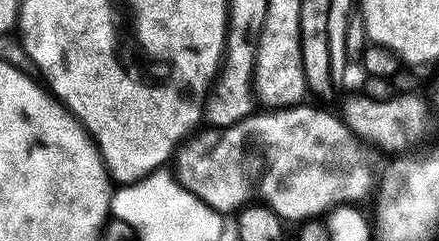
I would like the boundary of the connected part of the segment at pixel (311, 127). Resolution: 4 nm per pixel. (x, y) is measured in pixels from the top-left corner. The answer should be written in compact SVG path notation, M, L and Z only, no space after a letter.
M309 105L288 106L285 110L269 108L261 112L265 114L248 114L246 118L239 120L239 124L224 128L205 128L194 133L175 156L176 179L183 188L222 216L232 215L242 206L252 203L256 194L261 197L258 199L264 205L270 206L289 224L320 219L337 206L363 203L361 201L372 190L374 193L375 174L373 178L373 166L361 151L361 139L345 127L344 121L336 113L328 114L325 110Z

